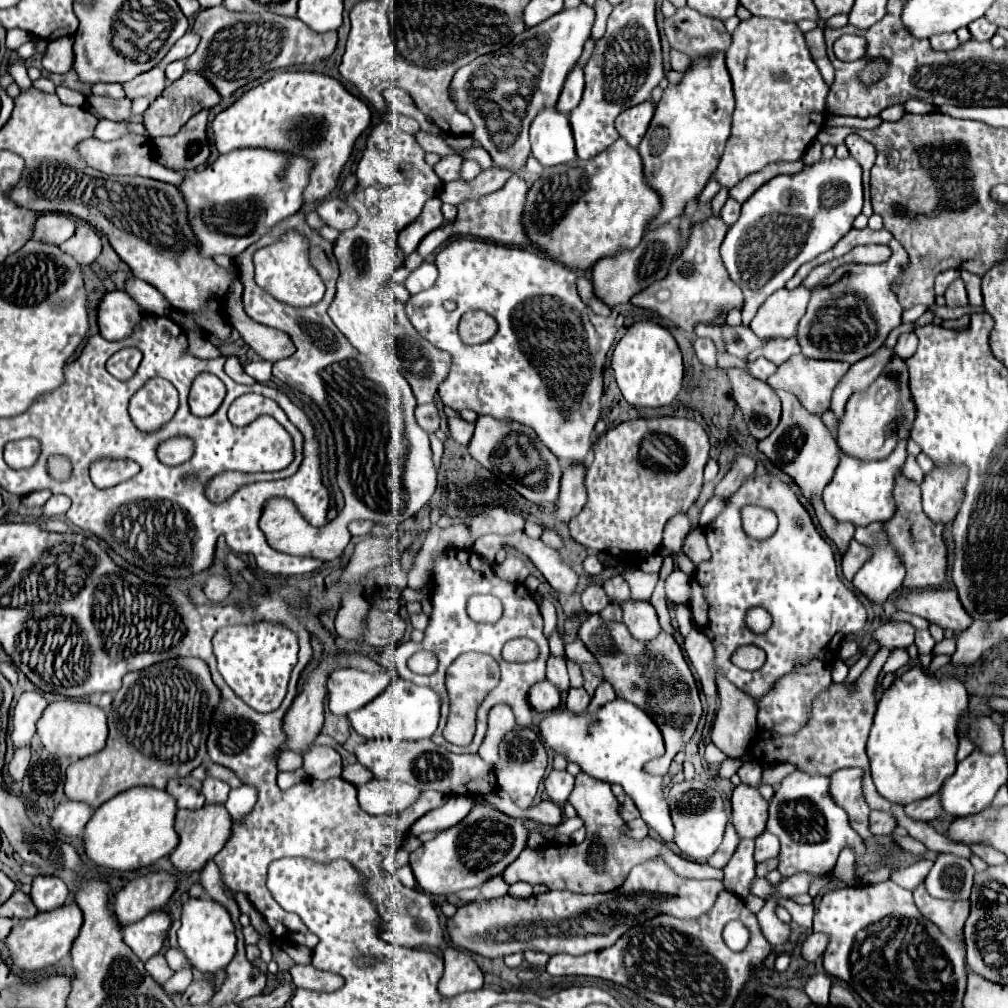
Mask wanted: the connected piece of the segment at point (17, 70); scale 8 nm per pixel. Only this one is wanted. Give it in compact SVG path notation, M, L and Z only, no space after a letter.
M10 63L10 65L8 65L8 73L10 73L12 79L20 85L20 89L28 89L28 87L32 85L32 81L30 81L24 65L20 65L20 63Z

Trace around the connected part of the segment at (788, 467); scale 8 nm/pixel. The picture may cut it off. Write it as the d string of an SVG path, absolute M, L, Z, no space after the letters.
M776 391L776 395L782 401L782 419L776 431L772 431L766 439L758 441L758 449L788 477L794 479L794 483L800 487L802 495L812 501L812 497L820 497L824 487L834 477L834 471L840 461L840 449L836 445L836 439L830 435L830 431L824 427L822 419L808 413L800 401L786 391Z

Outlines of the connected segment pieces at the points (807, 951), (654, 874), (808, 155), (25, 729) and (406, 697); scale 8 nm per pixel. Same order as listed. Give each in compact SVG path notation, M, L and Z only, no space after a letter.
M810 933L802 943L802 959L812 963L816 961L828 947L828 937L824 933Z
M654 859L648 863L636 865L630 871L630 875L626 877L624 885L620 885L620 889L614 889L610 893L578 895L572 891L548 891L542 895L530 895L528 899L516 899L516 897L504 895L498 899L478 899L478 901L466 903L466 905L458 907L454 921L452 921L452 917L448 919L446 931L448 931L450 941L456 947L478 953L482 957L490 957L490 959L506 957L506 955L526 951L526 949L544 951L548 955L556 955L556 953L584 955L584 953L592 953L610 947L618 937L622 937L628 931L628 927L640 925L658 913L672 913L674 917L680 917L680 919L700 917L714 905L714 899L716 899L718 891L722 891L722 889L724 889L722 881L716 881L716 887L714 887L712 881L686 879L686 877L676 875L664 861Z
M815 139L809 145L808 150L804 154L804 165L812 165L817 161L820 161L822 158L822 145L820 142Z
M30 691L30 693L22 693L22 697L18 699L16 707L14 707L14 717L12 717L12 743L14 749L26 747L30 745L30 739L36 733L36 723L42 715L42 711L46 709L48 701L44 699L42 691Z
M396 679L388 685L372 705L364 705L364 709L358 709L356 713L348 713L348 721L352 729L366 737L366 739L396 739L396 741L420 741L432 737L432 733L438 727L440 717L440 697L428 689L418 687L406 679Z

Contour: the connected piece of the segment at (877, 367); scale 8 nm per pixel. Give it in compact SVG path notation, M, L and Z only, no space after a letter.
M882 345L872 353L872 357L864 357L864 361L858 361L856 365L850 367L850 371L842 377L842 381L836 385L834 395L832 395L832 411L840 419L844 413L844 405L850 395L858 393L860 389L868 389L872 381L882 373L884 365L894 357L894 349Z

